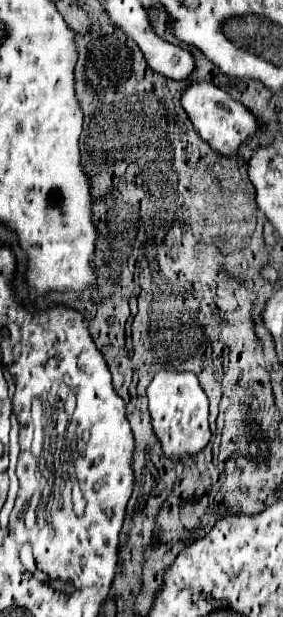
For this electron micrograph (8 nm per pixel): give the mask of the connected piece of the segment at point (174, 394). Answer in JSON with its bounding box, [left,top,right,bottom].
[147,371,211,459]

